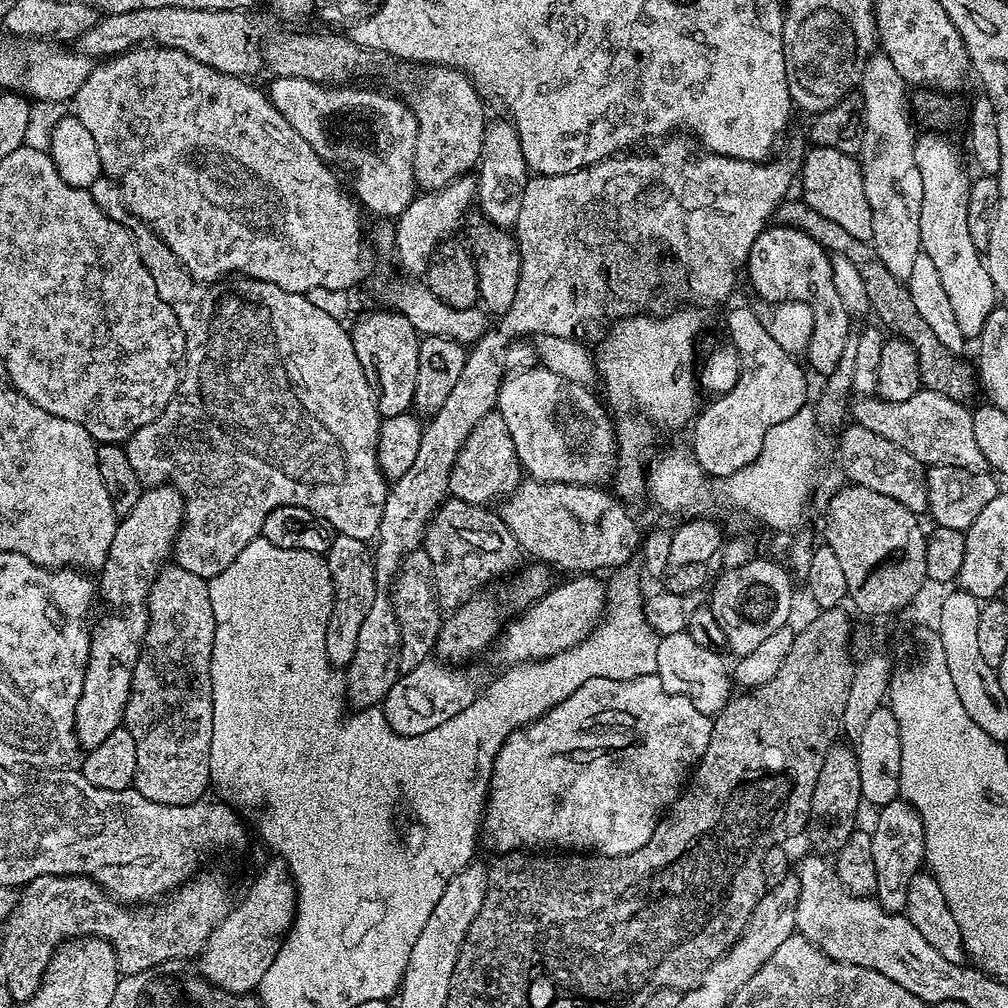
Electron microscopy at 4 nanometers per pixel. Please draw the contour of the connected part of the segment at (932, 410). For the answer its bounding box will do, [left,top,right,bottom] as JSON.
[850,388,989,472]

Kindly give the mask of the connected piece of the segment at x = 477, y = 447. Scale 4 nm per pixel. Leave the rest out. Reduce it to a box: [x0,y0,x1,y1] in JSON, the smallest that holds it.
[448,410,522,506]

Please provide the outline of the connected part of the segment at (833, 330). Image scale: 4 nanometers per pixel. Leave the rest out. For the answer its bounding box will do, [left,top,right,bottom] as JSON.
[746,226,850,377]

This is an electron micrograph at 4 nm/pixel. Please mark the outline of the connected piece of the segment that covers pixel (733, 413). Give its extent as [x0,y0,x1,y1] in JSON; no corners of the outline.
[690,308,808,477]

